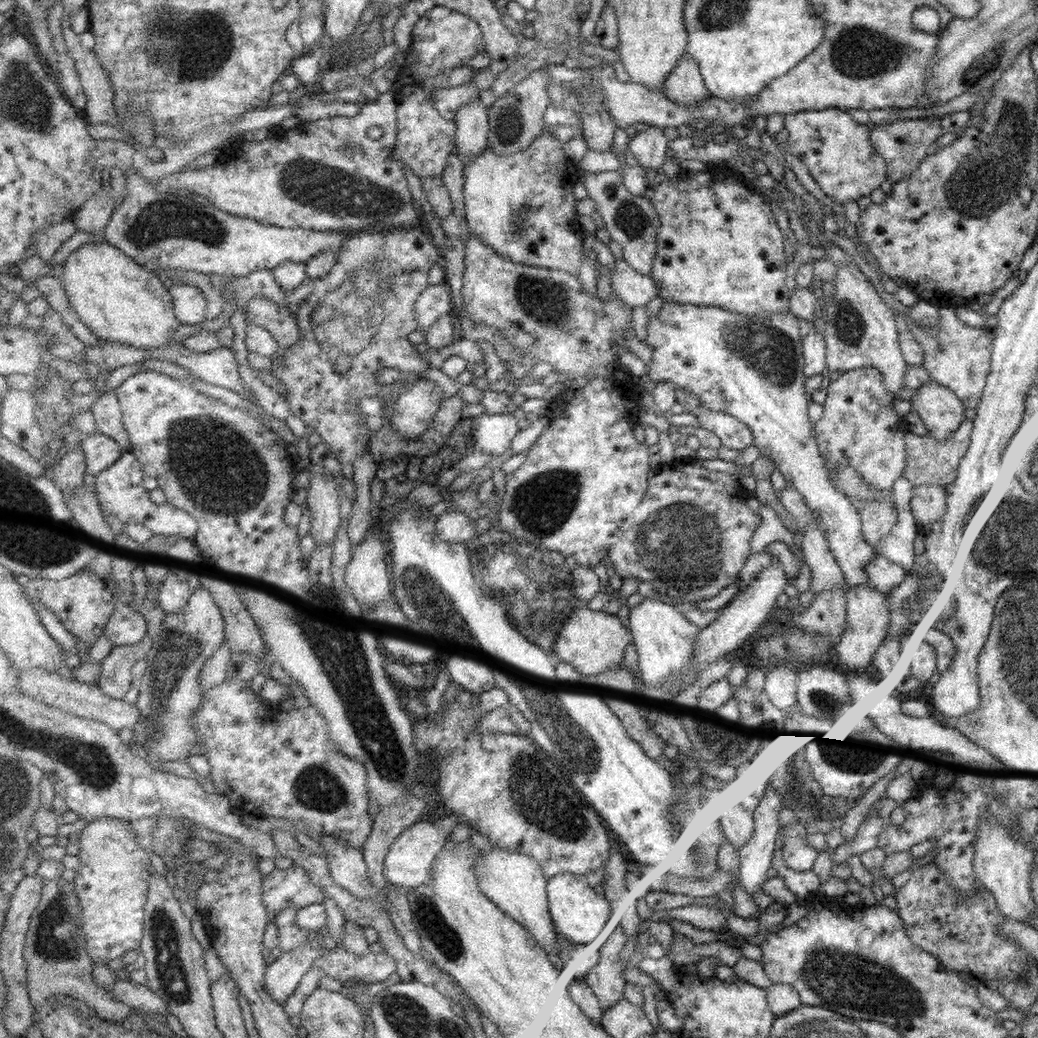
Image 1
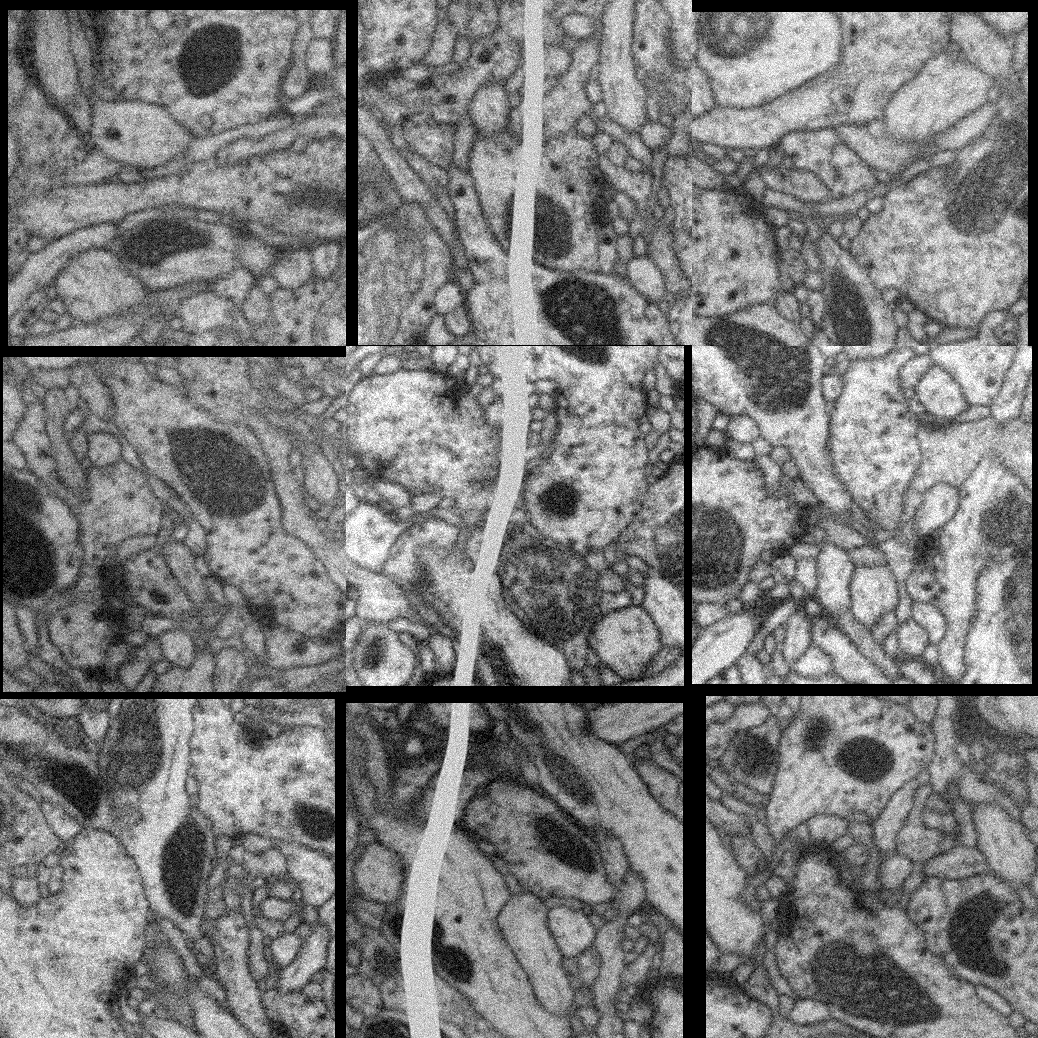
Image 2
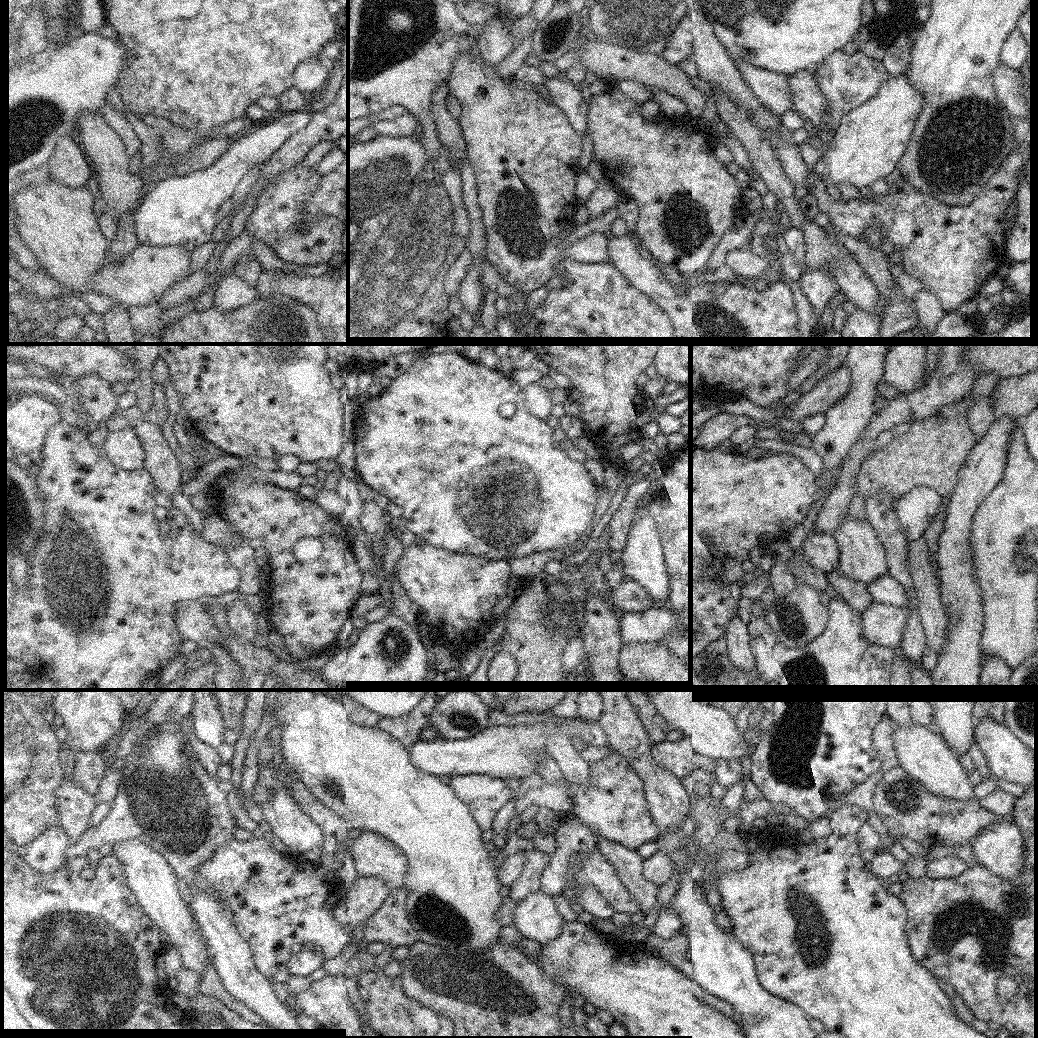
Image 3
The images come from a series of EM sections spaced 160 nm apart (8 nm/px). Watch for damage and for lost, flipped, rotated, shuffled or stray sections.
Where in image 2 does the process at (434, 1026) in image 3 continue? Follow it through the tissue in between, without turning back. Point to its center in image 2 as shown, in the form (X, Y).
(360, 992)

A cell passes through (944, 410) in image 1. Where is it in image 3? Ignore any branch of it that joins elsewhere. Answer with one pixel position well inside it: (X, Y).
(904, 367)

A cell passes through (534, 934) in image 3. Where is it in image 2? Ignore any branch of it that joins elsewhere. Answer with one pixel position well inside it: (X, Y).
(575, 932)

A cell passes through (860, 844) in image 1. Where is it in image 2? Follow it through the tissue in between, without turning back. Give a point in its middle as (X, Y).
(884, 830)

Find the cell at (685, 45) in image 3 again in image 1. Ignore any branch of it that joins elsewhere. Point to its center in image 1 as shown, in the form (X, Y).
(686, 85)

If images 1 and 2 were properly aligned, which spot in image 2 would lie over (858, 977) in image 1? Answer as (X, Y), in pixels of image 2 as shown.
(872, 983)

